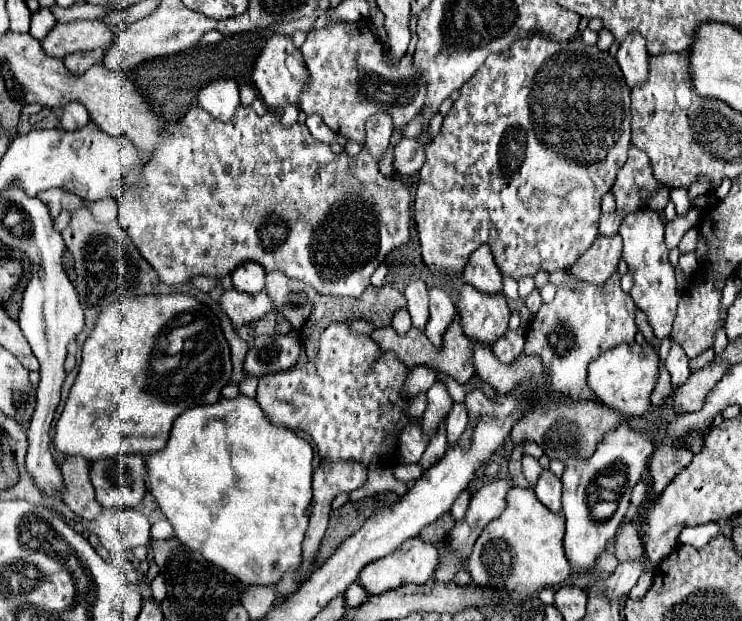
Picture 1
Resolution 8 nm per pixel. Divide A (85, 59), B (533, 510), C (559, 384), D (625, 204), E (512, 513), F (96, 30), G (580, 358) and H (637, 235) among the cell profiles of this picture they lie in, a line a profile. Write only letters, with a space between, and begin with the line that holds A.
A
B E
C G
D
F
H

